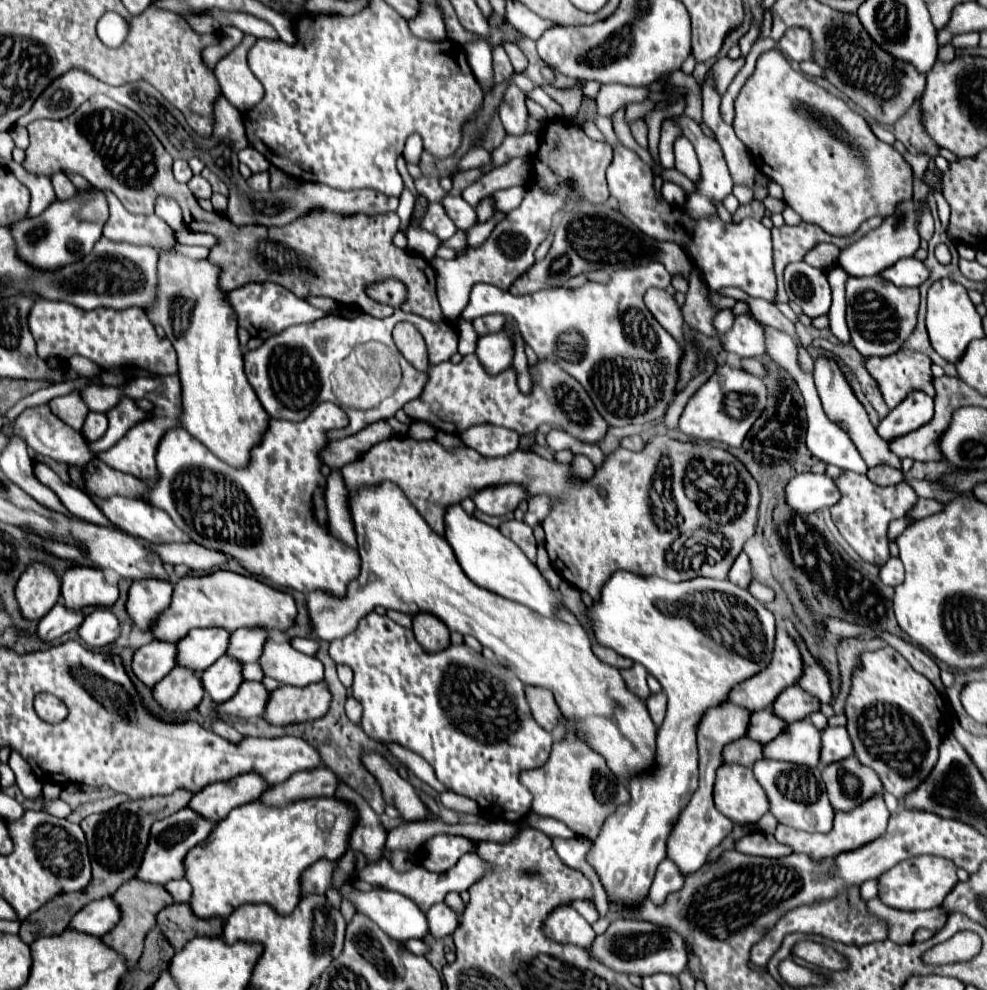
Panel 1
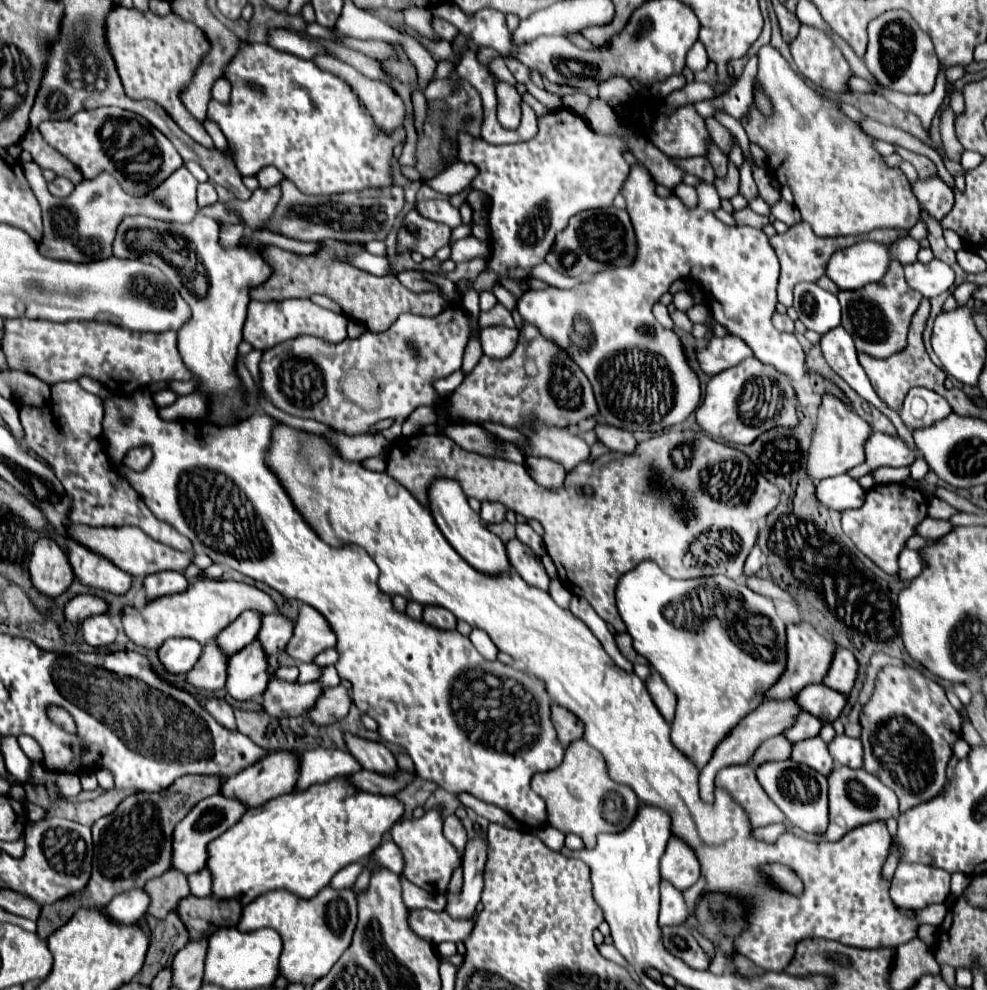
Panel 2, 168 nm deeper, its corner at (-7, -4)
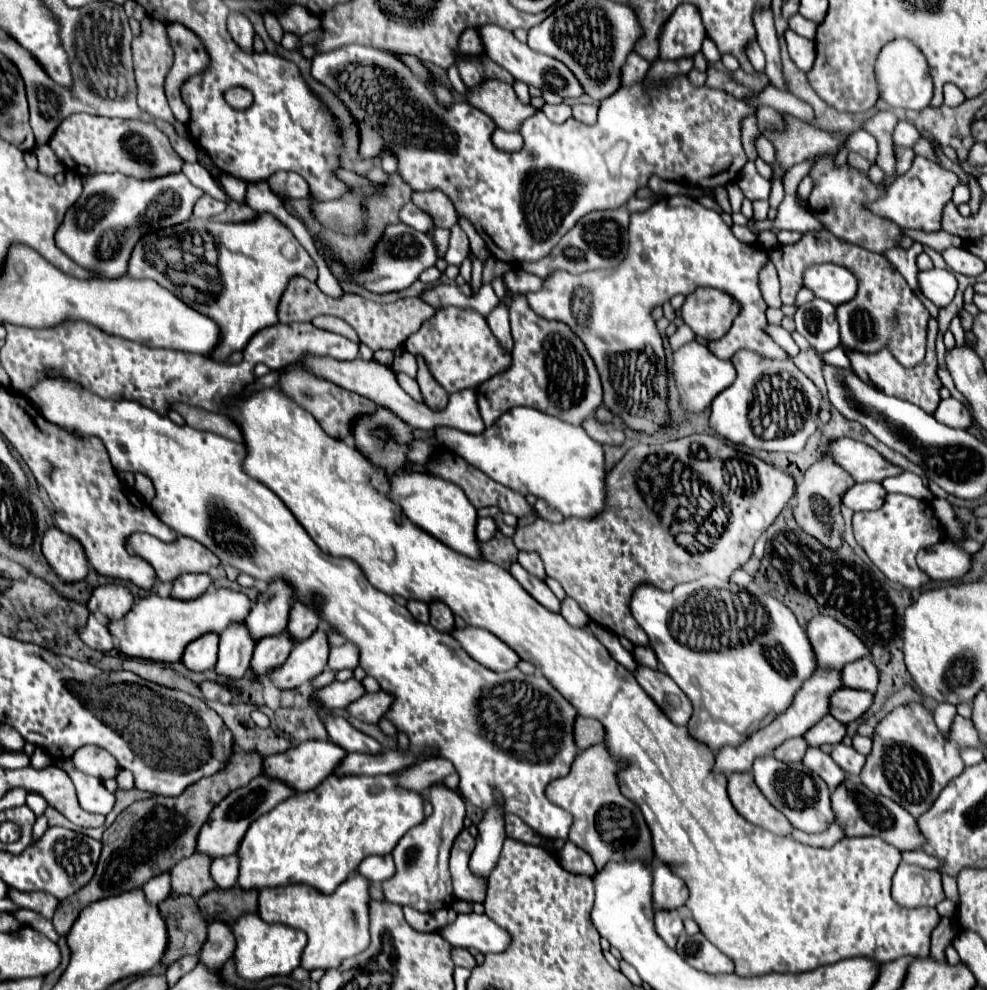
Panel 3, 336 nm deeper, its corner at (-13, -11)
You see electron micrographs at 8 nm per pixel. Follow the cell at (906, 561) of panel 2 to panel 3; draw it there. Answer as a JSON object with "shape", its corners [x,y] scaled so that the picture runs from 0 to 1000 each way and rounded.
{"shape":[[[951,547],[929,560],[931,574],[943,586],[970,586],[984,574],[984,562],[966,547]]]}

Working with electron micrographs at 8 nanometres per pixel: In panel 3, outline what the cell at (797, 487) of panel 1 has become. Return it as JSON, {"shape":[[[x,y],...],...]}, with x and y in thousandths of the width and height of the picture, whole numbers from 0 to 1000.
{"shape":[[[866,489],[862,491],[852,507],[862,513],[864,517],[878,517],[878,515],[891,515],[899,497],[893,489]]]}

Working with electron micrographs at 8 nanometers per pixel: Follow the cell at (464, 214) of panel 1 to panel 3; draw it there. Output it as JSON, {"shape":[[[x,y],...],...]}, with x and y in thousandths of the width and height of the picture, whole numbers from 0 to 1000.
{"shape":[[[414,204],[412,208],[406,210],[404,220],[408,222],[408,226],[412,226],[416,230],[422,230],[427,234],[439,234],[439,230],[441,230],[439,218],[433,216],[433,214],[429,214],[427,210],[422,210],[418,204]]]}

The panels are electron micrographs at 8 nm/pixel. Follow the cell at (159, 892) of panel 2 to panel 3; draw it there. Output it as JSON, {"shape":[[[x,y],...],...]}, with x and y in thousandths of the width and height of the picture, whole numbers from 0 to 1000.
{"shape":[[[191,865],[173,877],[173,903],[191,903],[198,909],[208,901],[218,897],[218,891],[212,885],[214,869],[210,865]]]}

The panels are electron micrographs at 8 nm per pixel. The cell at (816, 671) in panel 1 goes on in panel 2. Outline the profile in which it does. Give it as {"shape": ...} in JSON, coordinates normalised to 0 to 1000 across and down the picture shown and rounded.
{"shape":[[[848,654],[844,670],[842,670],[840,680],[834,686],[834,690],[850,700],[860,700],[862,694],[866,692],[868,676],[870,676],[870,670],[868,670],[866,662],[854,654]]]}

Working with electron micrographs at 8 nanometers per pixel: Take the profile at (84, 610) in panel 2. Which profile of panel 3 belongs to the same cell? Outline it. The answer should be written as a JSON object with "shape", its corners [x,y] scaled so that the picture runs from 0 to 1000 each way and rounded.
{"shape":[[[110,590],[110,592],[100,592],[94,596],[88,608],[88,614],[92,620],[106,622],[108,626],[121,626],[133,614],[133,606],[135,602],[127,592]]]}

